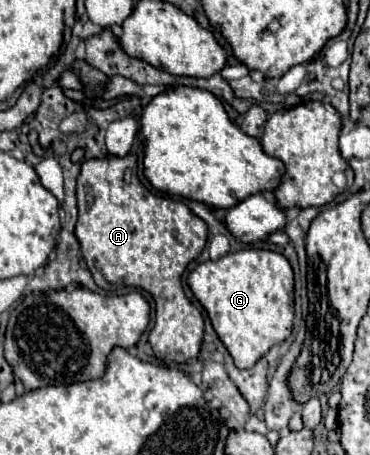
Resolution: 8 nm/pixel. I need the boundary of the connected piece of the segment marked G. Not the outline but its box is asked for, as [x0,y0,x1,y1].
[187,249,293,369]

